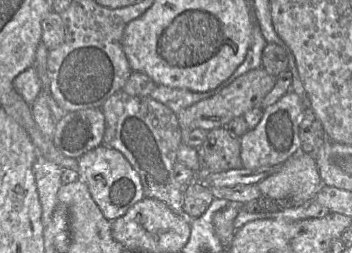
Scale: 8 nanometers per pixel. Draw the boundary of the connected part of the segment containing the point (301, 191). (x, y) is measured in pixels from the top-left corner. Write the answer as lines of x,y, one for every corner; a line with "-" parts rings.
298,152
285,161
277,173
257,184
262,196
287,200
295,206
307,205
320,188
322,180
313,154

